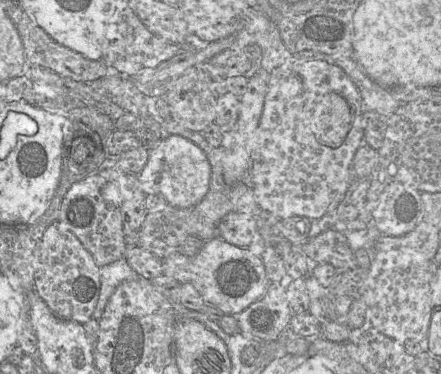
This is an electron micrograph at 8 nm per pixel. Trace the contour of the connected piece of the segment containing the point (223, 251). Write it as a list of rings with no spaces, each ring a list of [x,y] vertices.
[[[219,236],[205,241],[201,250],[191,258],[191,272],[191,283],[205,303],[233,316],[260,299],[271,282],[260,256],[248,248],[232,245]]]

